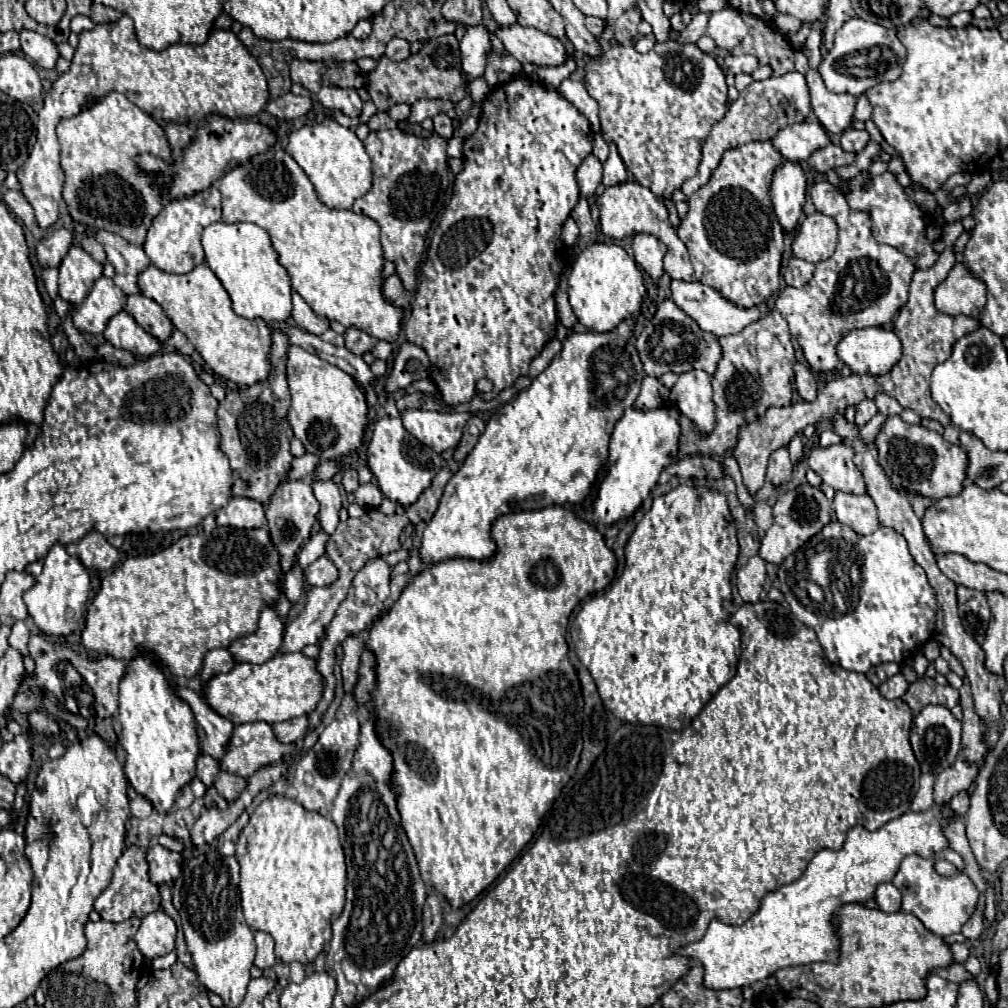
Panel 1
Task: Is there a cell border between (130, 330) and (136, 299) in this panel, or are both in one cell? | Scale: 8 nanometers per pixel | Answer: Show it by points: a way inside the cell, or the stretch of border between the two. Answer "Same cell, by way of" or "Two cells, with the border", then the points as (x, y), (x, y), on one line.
Two cells, with the border (124, 309), (133, 316), (135, 322), (145, 332), (157, 338), (164, 345)

